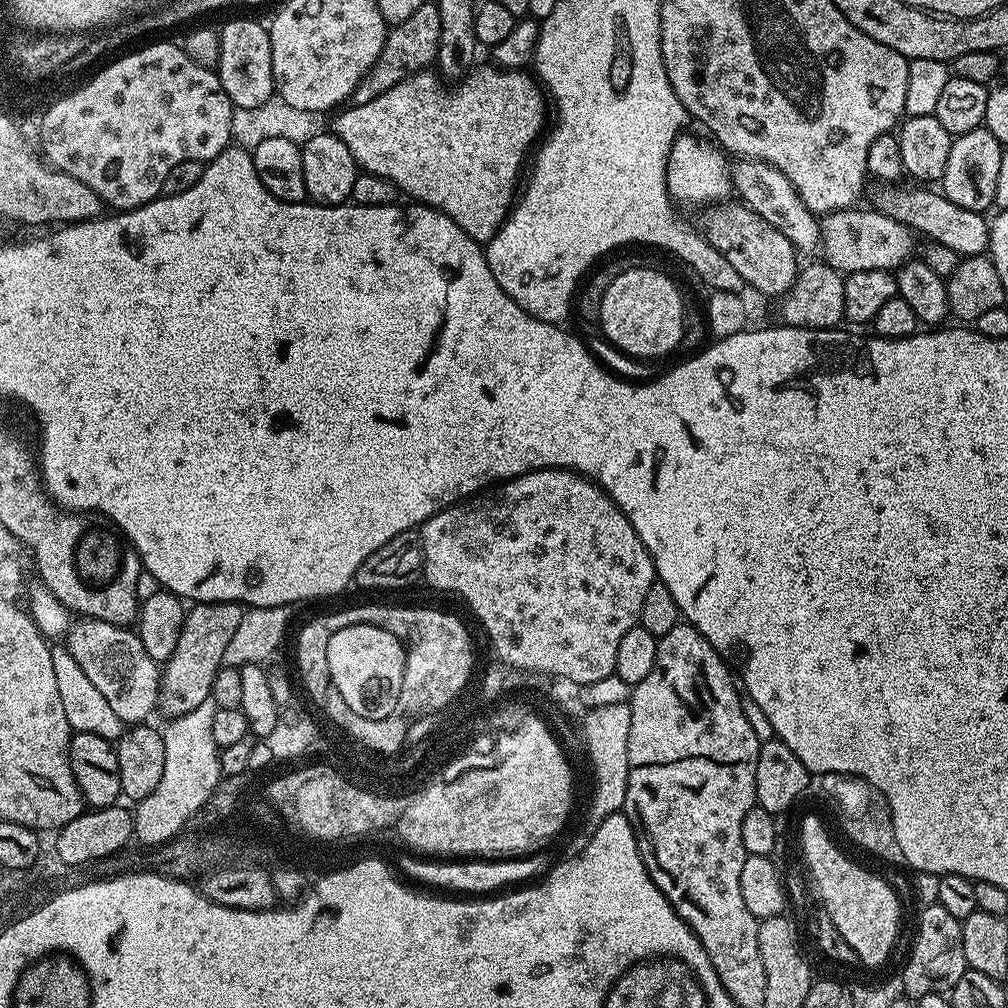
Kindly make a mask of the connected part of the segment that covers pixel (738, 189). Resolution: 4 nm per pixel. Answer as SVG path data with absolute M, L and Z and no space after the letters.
M740 160L733 165L731 173L733 189L737 197L748 208L754 210L760 218L765 219L770 226L785 234L795 246L797 253L803 257L808 256L806 258L812 258L815 257L812 255L821 253L823 244L820 236L820 223L815 213L809 211L802 202L801 196L797 194L796 188L781 171L760 160Z

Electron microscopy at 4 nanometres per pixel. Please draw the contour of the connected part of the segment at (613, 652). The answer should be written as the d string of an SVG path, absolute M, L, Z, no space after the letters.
M537 468L516 476L513 480L505 480L434 514L419 529L419 533L424 551L423 579L425 581L428 579L438 591L453 592L468 603L468 608L472 611L469 613L485 624L487 639L492 639L492 648L501 661L522 671L539 673L545 678L554 675L574 678L580 685L598 682L598 678L606 678L615 673L618 646L622 643L626 630L637 627L646 592L657 579L656 568L652 565L650 554L638 538L626 514L622 514L619 506L608 497L608 493L599 484L576 472L569 472L567 468Z

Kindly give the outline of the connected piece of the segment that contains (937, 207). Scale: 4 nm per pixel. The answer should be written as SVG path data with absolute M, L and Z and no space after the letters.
M880 186L873 194L871 203L875 211L894 218L894 222L902 222L921 237L929 236L929 241L950 246L962 258L965 256L983 256L988 251L989 221L985 213L974 210L962 210L962 206L954 206L943 191L931 192L928 186L912 186L916 188L896 188L900 186Z

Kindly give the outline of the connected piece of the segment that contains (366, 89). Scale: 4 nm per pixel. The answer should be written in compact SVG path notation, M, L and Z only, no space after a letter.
M432 2L418 6L418 10L414 10L414 14L410 14L410 18L406 18L406 22L395 25L385 35L382 54L378 54L374 66L370 66L370 70L364 75L362 82L358 82L358 86L352 91L351 103L374 102L374 98L378 98L378 94L386 94L386 90L390 90L390 86L398 86L398 82L402 82L406 77L425 71L436 59L441 34L442 18L439 7Z

